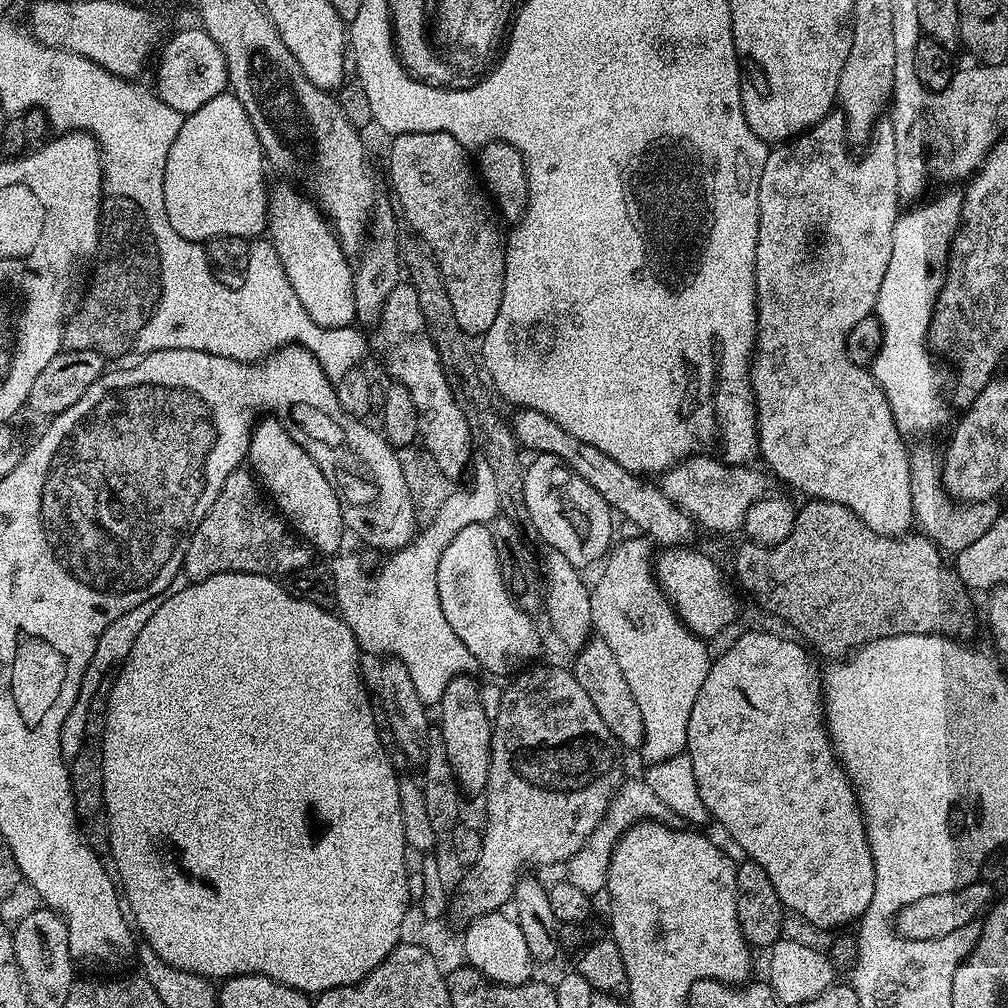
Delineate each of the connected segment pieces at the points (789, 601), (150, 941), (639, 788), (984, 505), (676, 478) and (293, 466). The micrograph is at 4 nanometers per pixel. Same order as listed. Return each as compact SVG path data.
M812 498L804 503L808 504L803 505L801 503L799 505L796 521L794 522L794 530L790 530L790 534L782 542L778 542L772 548L767 548L764 544L744 542L744 545L736 552L736 572L734 571L734 576L743 591L745 588L766 611L773 612L776 616L781 616L790 627L797 628L801 632L799 635L813 649L818 648L824 655L832 656L828 658L840 658L845 654L855 652L856 649L868 643L869 640L877 640L878 638L905 636L906 634L914 634L915 636L937 634L949 638L968 638L964 636L970 635L975 630L976 612L972 609L972 600L970 598L972 596L969 589L960 581L955 567L949 561L948 564L944 561L945 553L941 551L933 537L932 540L928 537L931 535L920 534L924 536L912 536L913 534L905 534L903 536L883 536L872 530L870 526L866 526L866 522L862 522L862 518L858 518L850 509L838 502Z
M223 572L223 573L222 573L222 574L214 574L214 575L213 575L213 576L211 576L211 577L210 577L210 578L206 578L206 579L205 579L205 580L198 580L198 581L195 581L195 582L192 582L192 583L189 583L189 585L188 585L188 588L187 588L187 589L186 589L186 590L182 590L182 591L181 591L181 592L179 592L179 593L178 593L178 594L174 594L174 596L173 596L173 597L170 597L170 598L167 598L167 600L166 600L166 602L164 602L164 603L163 603L163 605L162 605L162 606L160 606L160 607L159 607L159 608L158 608L158 610L154 610L154 614L150 614L150 622L146 622L146 626L145 626L145 628L144 628L144 629L143 629L143 630L142 630L142 634L138 634L138 638L137 638L137 639L136 639L136 640L135 640L135 642L134 642L134 650L130 650L130 654L129 654L129 655L128 655L128 659L127 659L127 660L125 660L125 661L123 661L123 664L122 664L122 667L121 667L121 668L120 668L120 669L119 669L119 671L117 671L117 672L116 672L116 673L115 673L115 676L116 676L116 675L117 675L117 676L116 676L116 681L114 681L114 682L113 682L113 684L112 684L112 693L110 693L110 694L109 694L109 693L107 693L107 696L106 696L106 711L107 711L107 713L108 713L108 720L107 720L107 721L106 721L106 723L105 723L105 724L104 724L104 739L103 739L103 741L102 741L102 743L103 743L103 746L104 746L104 753L103 753L103 754L102 754L102 770L103 770L103 771L104 771L104 801L105 801L105 802L106 802L106 810L107 810L107 811L108 811L108 848L109 848L109 849L110 849L110 853L111 853L111 852L112 852L112 860L113 860L113 862L114 862L114 863L116 863L116 868L115 868L115 867L114 867L114 872L115 872L115 875L116 875L116 876L117 876L117 877L118 877L118 884L119 884L119 887L120 887L120 888L121 888L121 889L122 889L122 896L123 896L123 899L124 899L124 900L125 900L125 901L126 901L126 908L127 908L127 911L128 911L128 912L129 912L129 913L130 913L130 916L131 916L131 919L132 919L132 920L133 920L133 921L134 921L134 924L135 924L135 920L134 920L134 919L136 919L136 924L137 924L137 925L136 925L136 924L135 924L135 927L136 927L136 928L137 928L137 929L138 929L138 932L139 932L139 928L138 928L138 927L140 927L140 932L141 932L141 934L142 934L142 935L144 935L144 941L143 941L143 943L144 943L144 944L145 944L145 945L147 945L147 947L149 947L149 948L152 948L152 949L153 949L153 950L154 950L154 951L155 951L155 952L157 952L157 953L158 953L158 955L160 955L160 956L161 956L161 958L162 958L162 959L164 959L164 961L165 961L165 962L166 962L166 963L167 963L167 964L169 964L169 965L170 965L170 966L174 966L174 967L175 967L175 968L181 968L181 969L182 969L182 970L186 970L186 971L187 971L187 972L193 972L193 973L194 973L194 974L198 974L198 975L199 975L199 976L207 976L207 977L209 977L209 978L211 978L211 979L212 979L212 980L213 980L213 981L216 981L216 982L220 982L220 981L223 981L223 980L224 980L224 979L225 979L225 978L227 978L227 977L230 977L230 976L269 976L269 978L270 978L270 979L271 979L271 980L277 980L277 981L278 981L278 982L282 982L282 983L283 983L283 984L285 984L285 985L286 985L286 986L290 986L290 987L291 987L291 988L297 988L297 989L298 989L298 990L299 990L299 992L303 992L303 993L305 993L305 994L319 994L319 993L322 993L322 992L325 992L325 991L326 991L326 990L330 990L330 989L331 989L331 988L341 988L341 987L342 987L342 986L350 986L350 985L351 985L351 984L357 984L357 982L359 982L359 980L361 980L361 979L362 979L362 978L366 978L366 974L370 974L370 970L374 970L374 969L375 969L375 968L376 968L376 967L377 967L377 966L379 966L379 965L380 965L380 963L382 963L382 961L384 961L384 960L385 960L385 959L386 959L386 958L387 958L387 956L389 956L389 955L390 955L390 954L391 954L391 952L392 952L392 951L393 951L393 950L394 950L394 949L395 949L395 948L396 948L396 945L397 945L397 944L399 944L399 943L401 943L401 941L400 941L400 931L401 931L401 930L402 930L402 918L403 918L403 917L404 917L404 873L405 873L405 871L406 871L406 865L405 865L405 864L404 864L404 860L403 860L403 857L404 857L404 854L405 854L405 852L404 852L404 848L403 848L403 846L402 846L402 822L403 822L403 820L402 820L402 802L401 802L401 801L400 801L400 777L399 777L399 775L398 775L398 768L397 768L397 765L396 765L396 764L395 764L395 763L394 763L394 760L393 760L393 757L392 757L392 760L391 760L391 758L390 758L390 757L388 757L388 752L387 752L387 750L386 750L386 749L384 749L384 744L383 744L383 742L382 742L382 741L380 741L380 732L379 732L379 730L378 730L378 729L376 729L376 712L375 712L375 710L374 710L374 709L372 709L372 700L373 700L373 697L372 697L372 696L371 696L371 695L370 695L370 692L369 692L369 689L368 689L368 688L367 688L367 687L366 687L366 685L365 685L365 682L364 682L364 677L363 677L363 675L362 675L362 659L361 659L361 660L360 660L360 656L361 656L361 657L362 657L362 649L361 649L361 646L360 646L360 643L359 643L359 642L357 642L357 641L356 641L356 636L355 636L355 634L353 634L353 632L352 632L352 631L351 631L351 630L350 630L350 626L349 626L349 625L348 625L348 623L346 623L346 622L345 622L345 621L344 621L344 620L343 620L343 619L342 619L342 617L340 617L340 616L339 616L339 615L338 615L338 614L337 614L337 613L336 613L336 612L335 612L335 611L332 611L332 610L329 610L329 609L326 609L326 608L323 608L323 607L322 607L322 606L318 606L318 605L317 605L317 604L315 604L315 603L314 603L314 602L306 602L306 601L305 601L305 600L303 600L303 599L302 599L302 598L298 598L298 597L297 597L297 596L293 596L293 595L292 595L292 593L291 593L291 592L289 592L289 591L288 591L288 589L287 589L287 587L285 587L285 585L284 585L284 584L283 584L283 583L281 583L281 581L280 581L280 584L279 584L279 582L278 582L278 581L276 581L276 580L279 580L279 579L276 579L276 578L273 578L273 577L272 577L272 576L271 576L271 575L268 575L268 574L261 574L261 573L259 573L259 572Z
M625 779L620 786L620 791L613 795L608 812L594 830L594 834L590 834L590 838L584 843L582 850L578 850L578 854L574 854L566 861L566 869L568 868L566 879L574 886L578 886L578 890L582 890L590 898L595 897L595 892L603 893L608 882L608 867L612 851L615 850L616 843L620 841L621 834L642 820L664 822L669 819L669 816L668 808L661 799L655 796L647 779Z
M913 447L910 452L910 459L912 461L912 474L914 477L914 512L918 517L918 524L921 524L921 529L932 530L928 528L940 527L940 536L938 535L938 544L941 549L959 550L966 546L970 546L975 539L981 538L986 530L997 518L998 508L995 508L992 502L953 502L951 499L946 498L944 490L944 482L940 475L942 472L942 460L932 448L915 448Z
M693 454L659 473L658 487L668 498L688 513L697 525L712 532L737 532L744 527L744 515L754 502L769 495L767 471L759 472L753 466L725 464L723 459Z
M264 418L257 423L246 460L280 515L317 553L336 554L343 549L346 525L340 498L316 459L298 443L283 419Z

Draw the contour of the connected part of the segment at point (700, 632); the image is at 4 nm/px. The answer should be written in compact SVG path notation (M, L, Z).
M664 546L654 560L654 571L660 587L676 609L680 620L694 635L701 638L724 632L736 620L740 612L740 600L736 597L737 585L707 556L689 546Z

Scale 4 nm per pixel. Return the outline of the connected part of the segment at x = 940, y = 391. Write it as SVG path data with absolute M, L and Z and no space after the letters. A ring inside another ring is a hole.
M959 195L927 200L917 203L913 212L905 211L896 221L894 250L890 266L886 266L886 278L882 278L882 290L878 290L874 313L882 326L882 346L870 371L886 394L901 433L909 437L949 427L944 372L928 357L926 341L936 299L950 268L950 242L955 241L962 223L962 200Z

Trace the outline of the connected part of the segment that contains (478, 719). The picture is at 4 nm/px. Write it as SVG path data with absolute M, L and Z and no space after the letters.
M461 674L453 678L444 701L444 730L448 741L448 751L455 761L455 773L460 773L465 789L472 797L478 794L488 769L488 745L492 743L492 725L490 712L484 709L484 700L480 697L480 688L471 680L471 675Z

